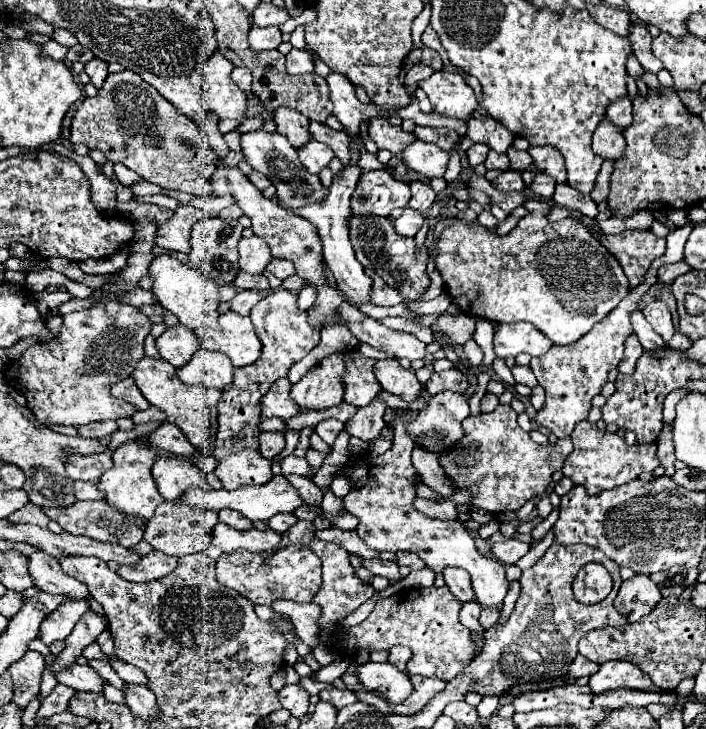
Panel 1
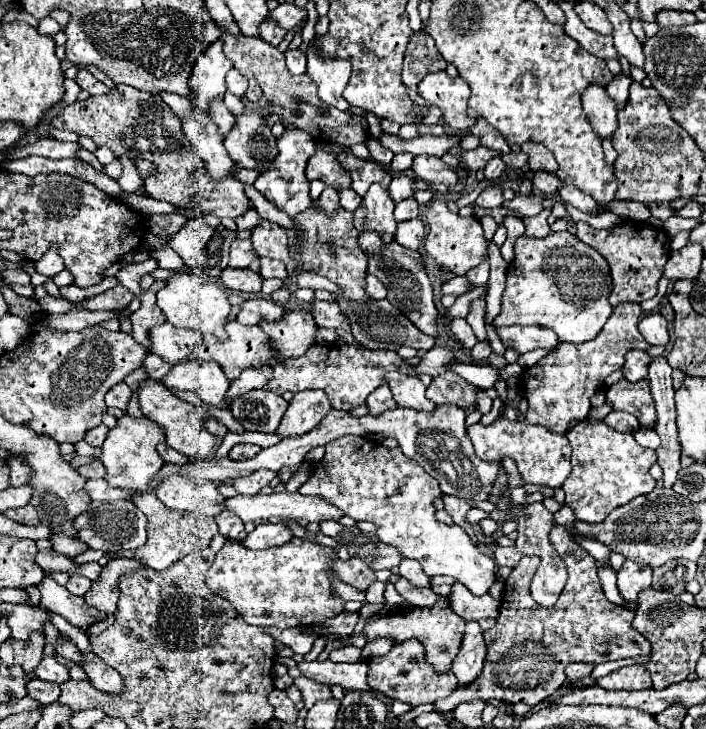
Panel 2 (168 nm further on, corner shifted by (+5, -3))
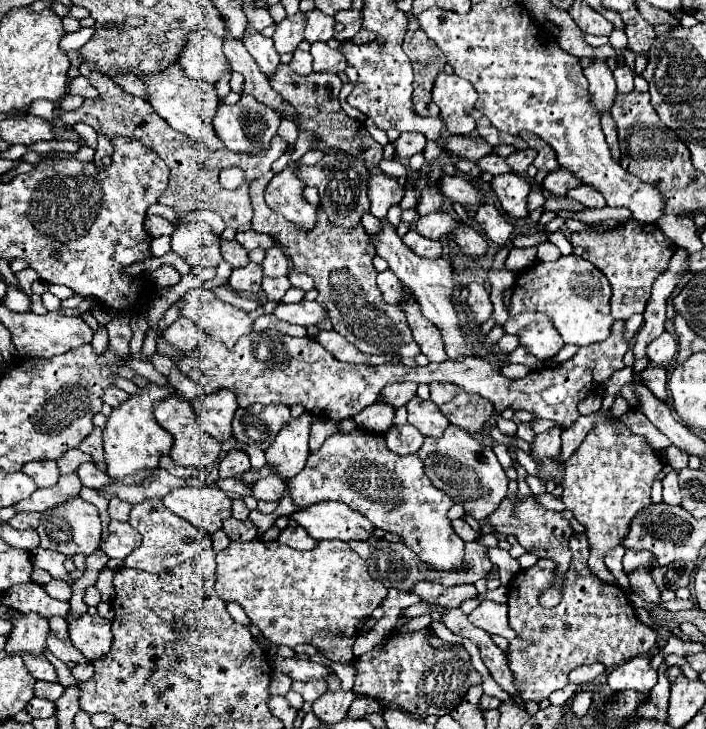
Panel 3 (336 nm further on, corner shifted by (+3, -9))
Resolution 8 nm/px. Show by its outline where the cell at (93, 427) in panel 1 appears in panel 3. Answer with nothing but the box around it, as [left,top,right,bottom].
[78,427,104,463]

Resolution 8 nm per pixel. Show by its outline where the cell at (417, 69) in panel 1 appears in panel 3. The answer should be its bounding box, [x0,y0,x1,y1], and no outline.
[310,43,348,75]

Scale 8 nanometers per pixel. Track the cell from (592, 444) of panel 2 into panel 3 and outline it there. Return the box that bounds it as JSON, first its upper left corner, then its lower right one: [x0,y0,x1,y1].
[562,423,662,585]

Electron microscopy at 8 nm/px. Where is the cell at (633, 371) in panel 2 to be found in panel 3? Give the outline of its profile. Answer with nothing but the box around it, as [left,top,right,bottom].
[640,365,668,401]

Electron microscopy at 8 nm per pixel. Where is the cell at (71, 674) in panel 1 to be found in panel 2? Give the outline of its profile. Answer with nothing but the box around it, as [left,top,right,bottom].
[34,657,68,683]

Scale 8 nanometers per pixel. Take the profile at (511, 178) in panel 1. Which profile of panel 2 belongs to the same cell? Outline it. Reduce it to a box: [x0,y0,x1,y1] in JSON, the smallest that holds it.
[476,185,504,209]

